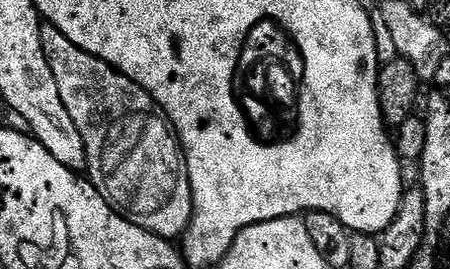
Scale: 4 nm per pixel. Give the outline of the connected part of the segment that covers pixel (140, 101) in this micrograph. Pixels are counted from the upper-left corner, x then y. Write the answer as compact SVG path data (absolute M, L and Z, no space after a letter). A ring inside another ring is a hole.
M41 24L40 34L42 51L46 51L50 71L54 71L54 83L58 83L58 95L62 95L62 103L66 103L66 111L70 111L70 119L74 119L84 140L88 156L86 173L92 184L130 223L159 237L179 238L192 221L192 188L180 138L176 136L168 116L141 85L122 75L114 66L70 43L58 27Z

